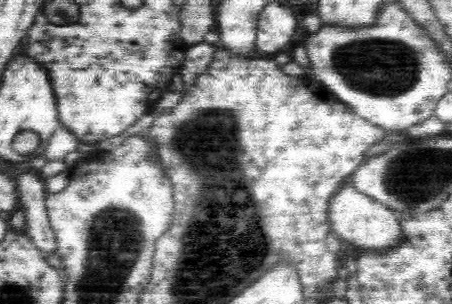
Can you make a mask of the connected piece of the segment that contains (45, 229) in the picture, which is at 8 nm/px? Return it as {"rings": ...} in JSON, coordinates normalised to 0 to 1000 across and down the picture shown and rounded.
{"rings":[[[53,569],[35,589],[44,668],[40,688],[55,707],[55,763],[66,786],[104,839],[128,826],[124,780],[104,704],[100,592],[77,572]]]}

